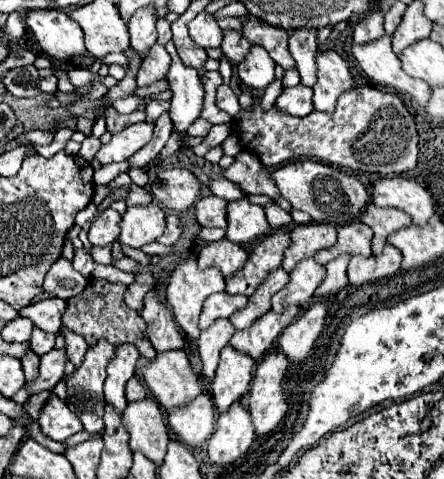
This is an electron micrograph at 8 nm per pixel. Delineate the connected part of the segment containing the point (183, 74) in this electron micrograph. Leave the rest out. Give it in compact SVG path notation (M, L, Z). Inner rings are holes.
M172 40L166 44L166 50L172 56L172 64L170 64L170 70L166 74L168 86L172 90L170 118L174 122L174 130L180 132L180 136L184 140L186 138L186 128L196 118L200 118L204 90L202 90L200 76L198 76L196 68L190 68L190 66L182 64Z

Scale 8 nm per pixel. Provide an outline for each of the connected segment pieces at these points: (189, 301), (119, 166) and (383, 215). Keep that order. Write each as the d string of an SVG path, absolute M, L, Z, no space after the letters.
M186 258L182 260L174 272L170 274L170 280L168 280L168 286L166 286L166 300L168 304L172 306L172 312L174 312L174 318L176 322L180 324L180 328L184 330L186 336L194 338L200 334L198 330L198 316L200 316L200 310L202 310L202 302L204 298L208 298L210 294L216 294L216 292L222 292L224 290L224 276L218 268L204 268L200 270L198 268L198 262L196 258Z
M128 161L108 164L94 173L93 180L97 185L106 185L121 173L128 172L128 170Z
M372 202L364 208L360 220L374 230L372 254L376 254L376 256L382 252L390 232L396 232L396 230L404 228L408 222L412 222L412 218L406 212L402 212L398 208L380 208Z

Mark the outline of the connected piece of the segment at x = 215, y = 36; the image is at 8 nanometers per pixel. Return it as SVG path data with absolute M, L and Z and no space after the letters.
M200 12L192 22L188 22L192 40L202 48L218 48L222 40L222 30L216 24L216 18L208 12Z

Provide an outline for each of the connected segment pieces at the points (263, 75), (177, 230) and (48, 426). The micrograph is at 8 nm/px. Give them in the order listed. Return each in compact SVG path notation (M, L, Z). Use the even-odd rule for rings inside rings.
M252 46L248 56L238 64L238 74L242 82L254 90L266 88L274 80L274 60L262 46Z
M168 214L168 216L166 216L166 230L164 230L164 234L158 238L158 242L170 246L170 244L174 244L174 242L180 238L180 234L182 234L182 224L180 224L178 216L176 216L176 214Z
M52 394L46 400L46 404L42 406L38 424L40 424L40 430L44 436L58 440L58 442L62 442L68 436L82 430L80 420L74 416L74 412L68 410L68 406L56 394Z

